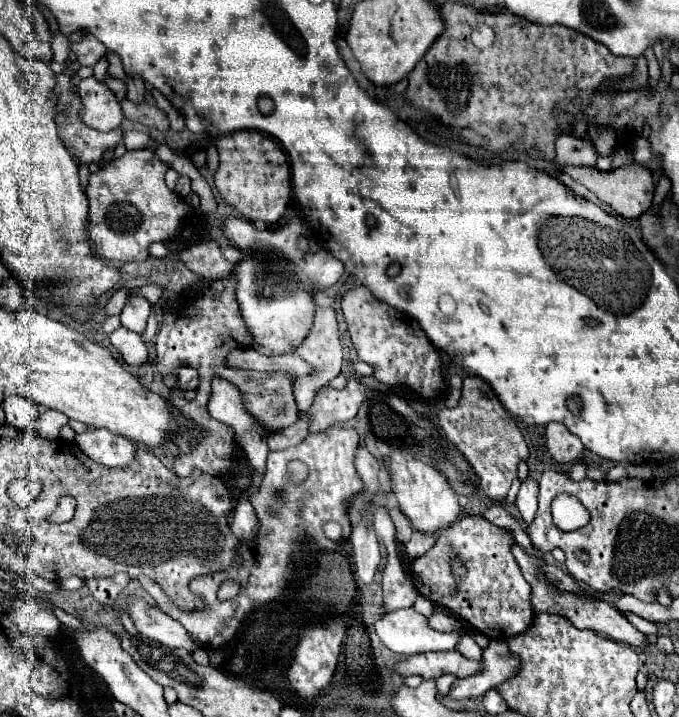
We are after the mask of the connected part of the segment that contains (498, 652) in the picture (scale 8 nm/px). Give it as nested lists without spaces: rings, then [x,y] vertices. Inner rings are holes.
[[[491,640],[487,648],[483,648],[483,668],[479,674],[473,674],[469,678],[457,680],[451,690],[449,698],[453,700],[465,700],[465,698],[479,698],[487,690],[497,688],[497,684],[503,684],[505,680],[519,674],[519,658],[509,650],[509,644],[505,640]]]

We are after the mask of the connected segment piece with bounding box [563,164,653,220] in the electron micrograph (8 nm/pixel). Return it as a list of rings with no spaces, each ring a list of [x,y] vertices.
[[[627,164],[613,172],[597,172],[595,168],[587,168],[587,166],[565,168],[563,172],[569,174],[573,180],[577,180],[579,184],[583,184],[585,188],[589,188],[601,202],[611,206],[619,216],[623,216],[627,220],[639,218],[641,214],[645,214],[651,208],[653,178],[651,178],[651,172],[639,164]]]

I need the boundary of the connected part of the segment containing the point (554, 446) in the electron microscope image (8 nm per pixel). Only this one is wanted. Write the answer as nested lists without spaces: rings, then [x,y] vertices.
[[[551,422],[545,428],[545,446],[551,452],[553,460],[559,464],[567,464],[579,460],[583,454],[583,444],[577,436],[573,436],[565,424]]]

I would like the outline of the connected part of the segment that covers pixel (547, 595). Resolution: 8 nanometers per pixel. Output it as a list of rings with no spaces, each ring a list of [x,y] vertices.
[[[513,544],[513,554],[519,562],[519,568],[523,572],[523,578],[529,582],[531,586],[531,608],[535,612],[557,612],[565,618],[569,618],[577,628],[589,628],[601,636],[607,636],[607,638],[613,638],[617,642],[625,642],[625,644],[631,644],[631,646],[647,646],[647,636],[641,634],[635,626],[629,624],[629,620],[617,610],[613,608],[611,604],[603,602],[603,600],[595,600],[595,598],[579,598],[575,594],[567,594],[567,592],[557,592],[543,576],[541,572],[541,560],[537,558],[531,558],[527,556],[517,544]]]

